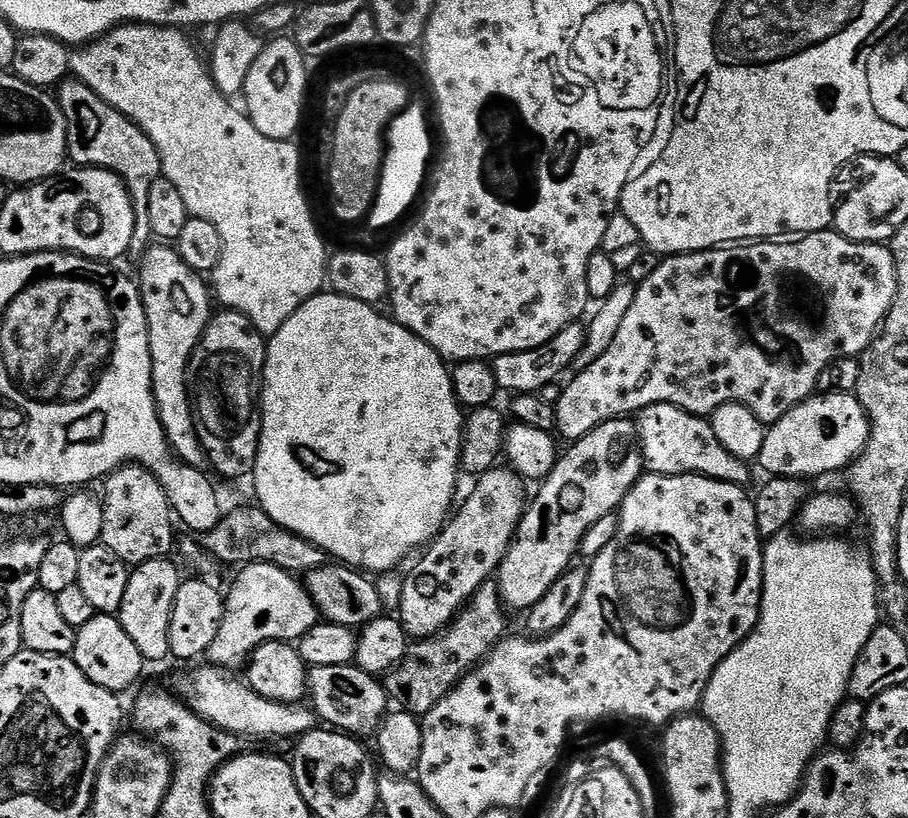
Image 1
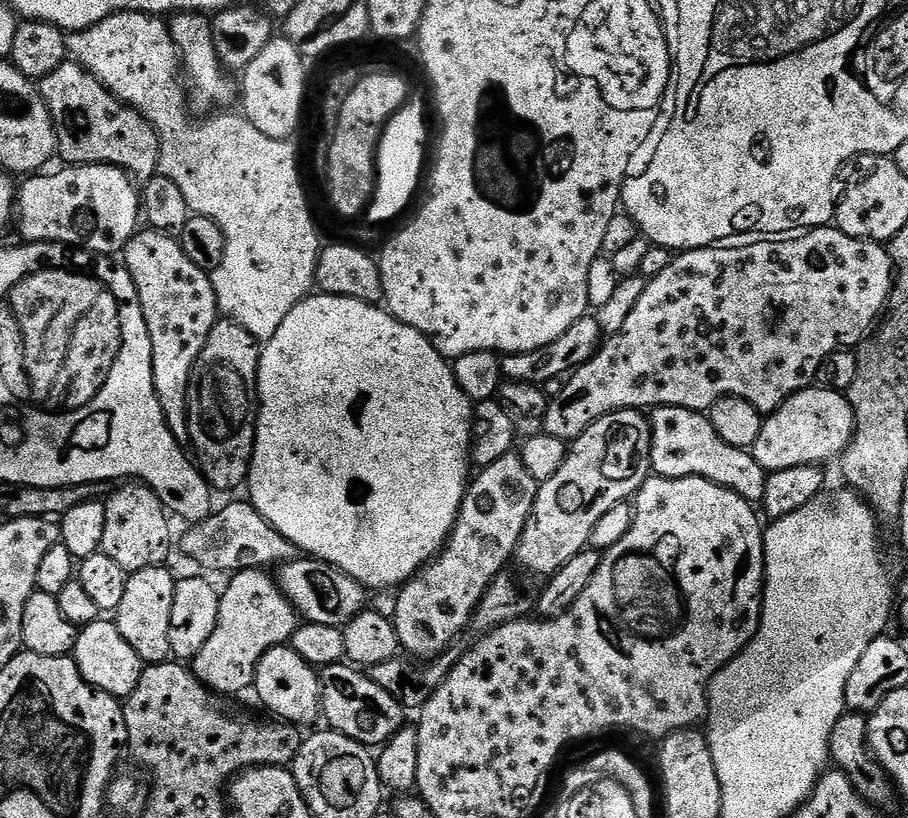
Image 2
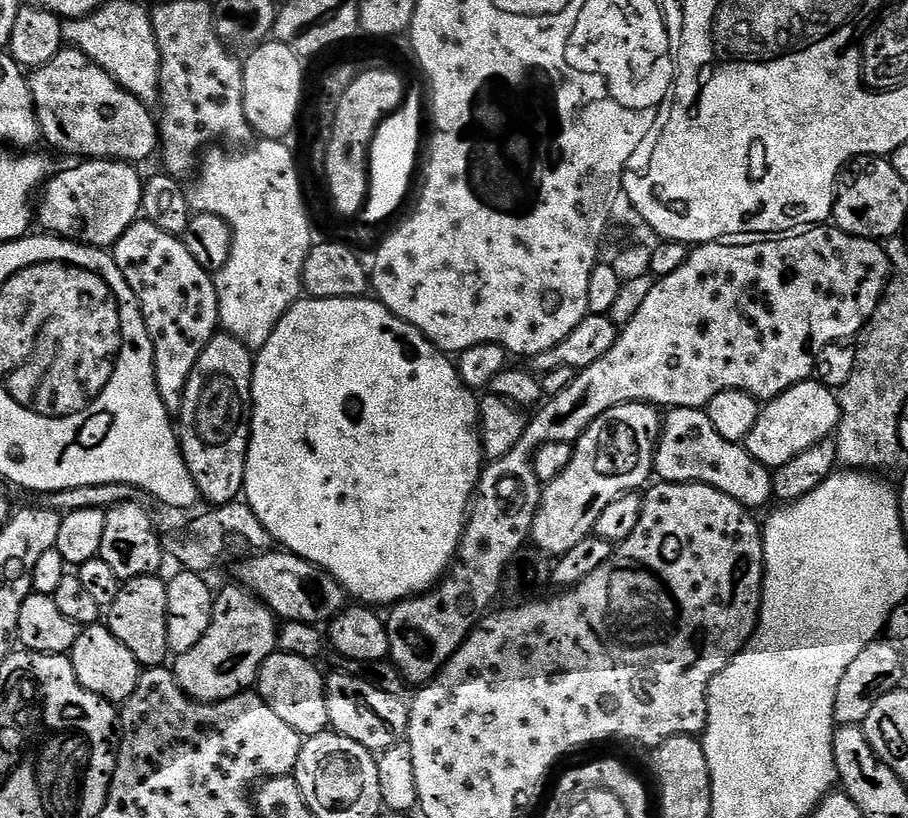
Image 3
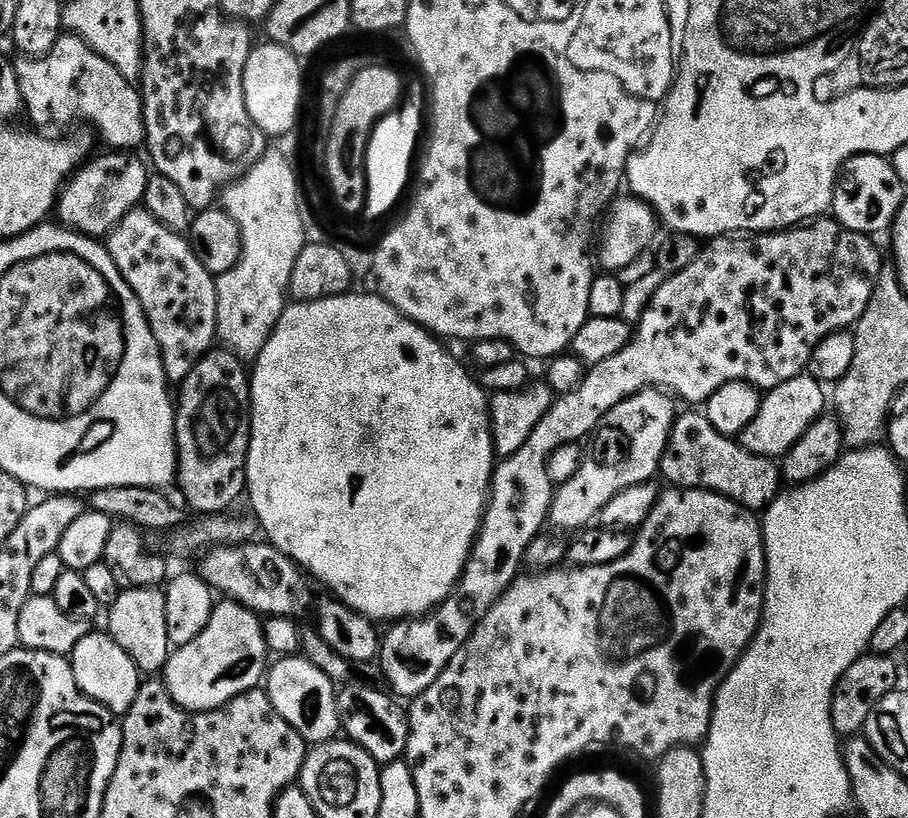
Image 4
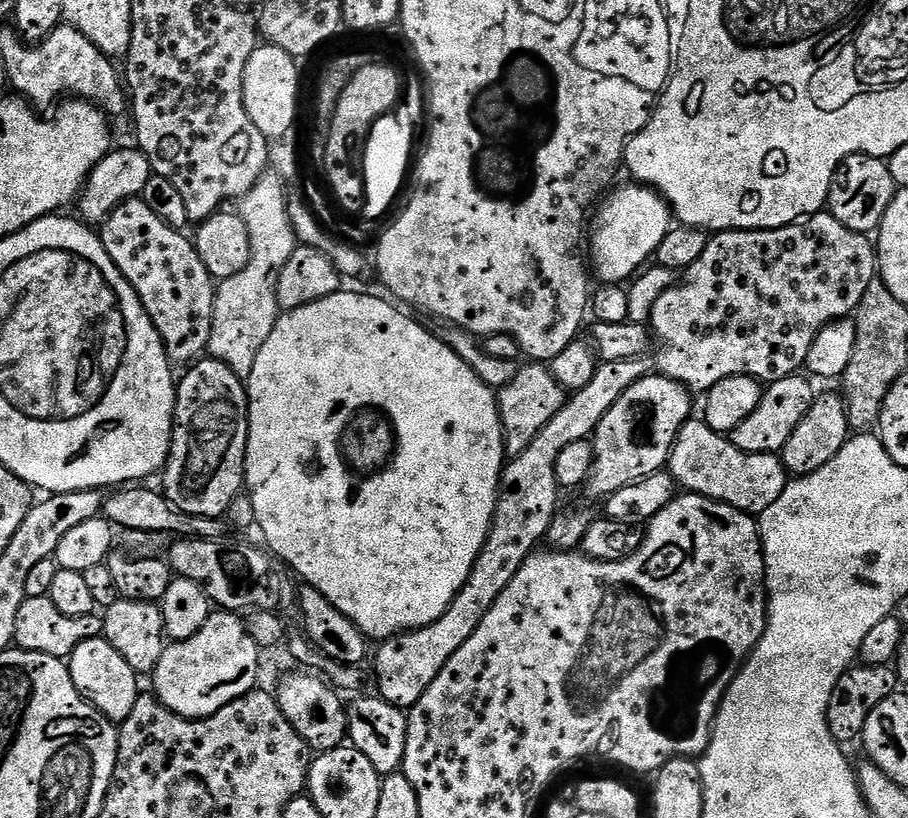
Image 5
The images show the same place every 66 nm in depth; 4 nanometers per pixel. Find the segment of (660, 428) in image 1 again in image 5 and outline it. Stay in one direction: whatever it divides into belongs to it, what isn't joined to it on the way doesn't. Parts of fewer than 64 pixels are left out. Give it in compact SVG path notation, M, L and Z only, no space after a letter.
M690 418L682 426L678 438L672 443L666 468L685 493L729 504L753 518L778 502L790 479L779 455L738 450L727 435L710 430L710 426L700 418Z

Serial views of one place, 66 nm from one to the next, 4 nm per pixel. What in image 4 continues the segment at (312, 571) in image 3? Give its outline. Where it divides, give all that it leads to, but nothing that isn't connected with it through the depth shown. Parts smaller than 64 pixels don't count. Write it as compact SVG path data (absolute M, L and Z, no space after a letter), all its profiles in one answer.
M253 542L229 548L213 548L211 552L204 553L199 564L198 575L210 585L213 593L235 600L261 617L300 618L308 607L313 607L313 585L304 569L299 568L289 556L282 554L270 543Z

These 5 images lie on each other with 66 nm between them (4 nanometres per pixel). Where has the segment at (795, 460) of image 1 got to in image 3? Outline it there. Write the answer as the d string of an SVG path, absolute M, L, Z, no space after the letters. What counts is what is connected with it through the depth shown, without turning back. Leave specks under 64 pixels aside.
M815 378L803 380L801 384L790 386L782 394L767 401L754 422L754 430L742 441L748 453L770 469L786 466L798 454L821 444L835 433L840 424L840 401L837 393Z

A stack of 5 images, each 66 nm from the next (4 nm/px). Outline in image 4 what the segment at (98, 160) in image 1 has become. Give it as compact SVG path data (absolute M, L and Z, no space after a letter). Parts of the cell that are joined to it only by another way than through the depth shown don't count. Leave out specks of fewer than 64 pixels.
M62 34L54 48L44 56L20 56L14 64L18 78L18 90L24 99L23 111L33 120L35 127L48 130L51 124L64 128L67 124L76 124L81 120L93 128L97 137L101 136L112 150L136 150L144 144L144 117L140 103L140 90L133 81L126 79L122 73L110 66L106 58L102 58L82 38L71 34Z

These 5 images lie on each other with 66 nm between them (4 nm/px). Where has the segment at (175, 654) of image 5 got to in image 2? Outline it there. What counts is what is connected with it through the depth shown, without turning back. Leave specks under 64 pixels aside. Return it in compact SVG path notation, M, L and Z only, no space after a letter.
M259 568L242 570L231 577L232 580L220 592L220 609L218 610L218 626L214 626L214 634L210 634L210 642L198 650L195 660L191 661L191 671L205 689L216 692L244 692L253 687L258 662L266 654L266 650L287 645L298 627L298 613L288 597L267 571Z

